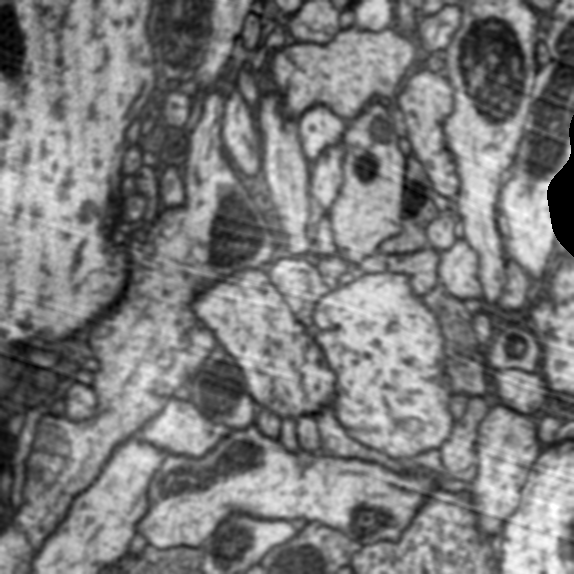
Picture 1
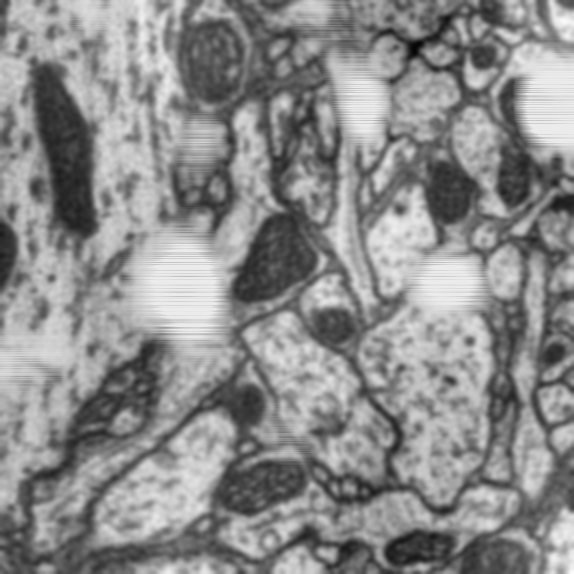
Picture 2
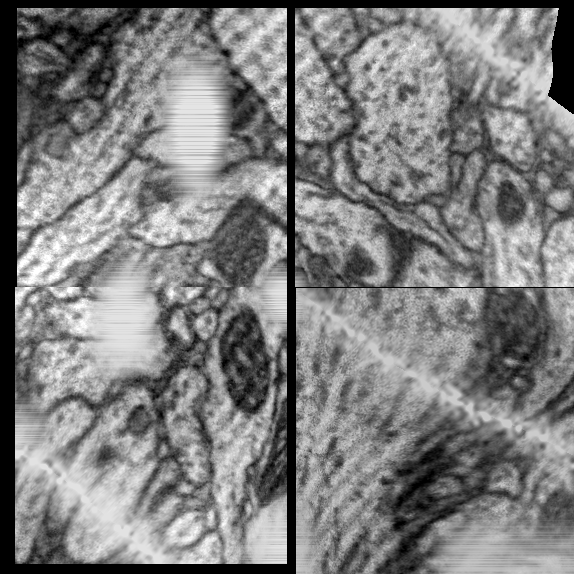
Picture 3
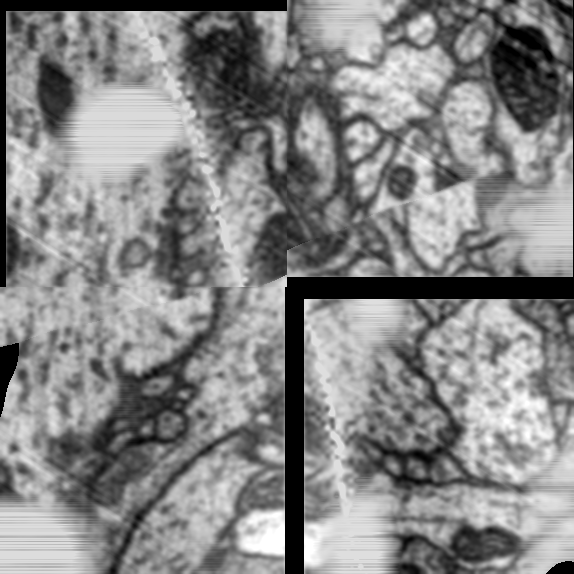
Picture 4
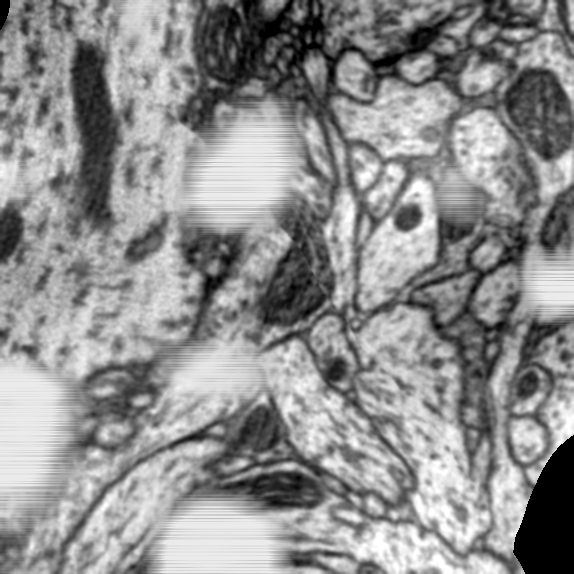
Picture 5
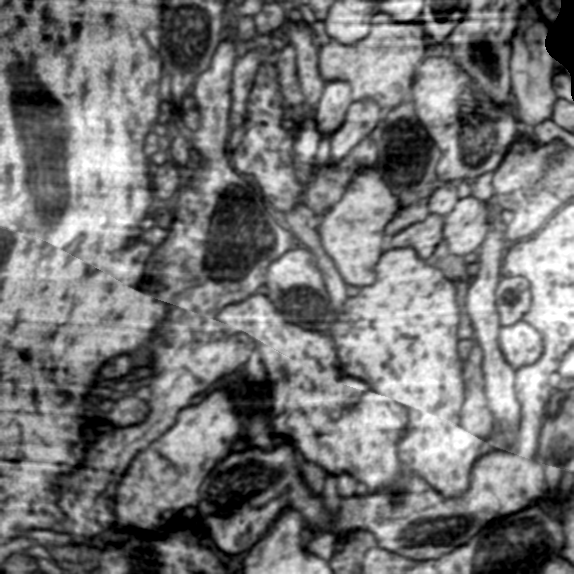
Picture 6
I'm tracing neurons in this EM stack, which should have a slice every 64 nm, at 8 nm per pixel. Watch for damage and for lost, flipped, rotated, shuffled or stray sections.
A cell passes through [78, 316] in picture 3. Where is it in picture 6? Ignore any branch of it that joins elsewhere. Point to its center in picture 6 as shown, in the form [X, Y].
[349, 21]

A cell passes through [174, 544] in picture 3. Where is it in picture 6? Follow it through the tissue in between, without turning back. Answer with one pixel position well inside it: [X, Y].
[444, 200]

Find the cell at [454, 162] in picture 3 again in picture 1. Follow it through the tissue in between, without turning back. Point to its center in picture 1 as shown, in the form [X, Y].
[459, 403]

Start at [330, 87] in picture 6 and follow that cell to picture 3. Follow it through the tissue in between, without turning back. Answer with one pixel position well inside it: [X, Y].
[64, 424]

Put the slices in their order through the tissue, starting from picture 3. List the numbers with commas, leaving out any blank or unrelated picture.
3, 1, 4, 5, 2, 6

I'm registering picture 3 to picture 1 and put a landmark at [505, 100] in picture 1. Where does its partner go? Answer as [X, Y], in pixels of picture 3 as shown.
[254, 399]

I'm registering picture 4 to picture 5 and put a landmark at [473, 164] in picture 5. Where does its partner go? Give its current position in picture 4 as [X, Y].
[463, 134]

